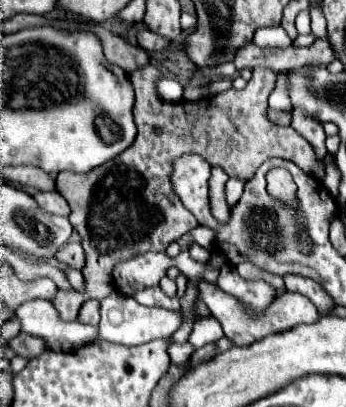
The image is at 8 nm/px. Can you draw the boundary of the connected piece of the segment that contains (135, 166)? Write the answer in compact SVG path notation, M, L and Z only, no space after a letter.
M143 65L143 67L135 69L133 73L129 73L129 81L135 89L135 123L139 129L133 145L127 147L121 155L113 157L111 161L91 169L89 173L63 171L55 179L57 191L67 199L67 203L71 207L69 221L75 227L75 231L81 235L85 257L87 257L87 263L81 271L85 277L85 291L83 293L57 291L55 299L51 301L63 321L75 321L79 307L87 299L99 299L99 297L107 297L111 293L111 271L113 271L115 263L143 255L147 251L161 253L167 249L169 243L177 241L181 235L185 235L187 231L197 227L195 215L187 211L187 207L181 203L181 199L177 197L177 193L173 191L173 185L169 181L169 175L173 171L173 163L179 157L183 157L185 153L201 155L203 159L209 159L211 165L219 165L229 177L239 177L245 181L253 177L255 169L267 157L289 159L300 169L303 170L305 167L307 173L318 180L323 180L326 174L325 164L317 159L315 149L311 147L311 143L305 137L301 137L291 125L287 125L287 127L275 125L267 117L267 97L275 87L275 71L265 69L265 67L255 67L253 77L249 79L245 89L241 89L241 91L229 89L229 91L223 91L215 97L201 99L197 103L195 101L177 101L177 103L161 101L161 97L157 95L157 89L155 89L157 77L161 77L161 73L153 65Z

